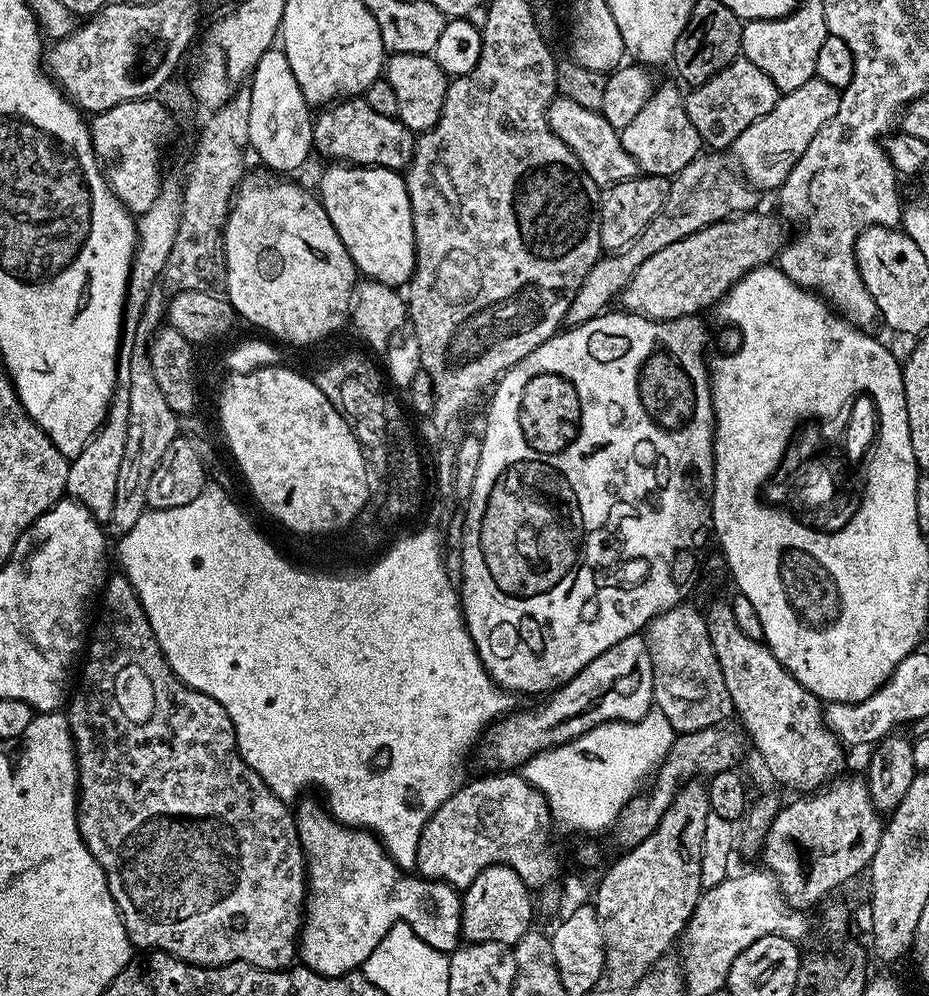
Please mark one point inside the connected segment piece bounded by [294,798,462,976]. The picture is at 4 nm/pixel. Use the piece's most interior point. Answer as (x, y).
(355, 893)

